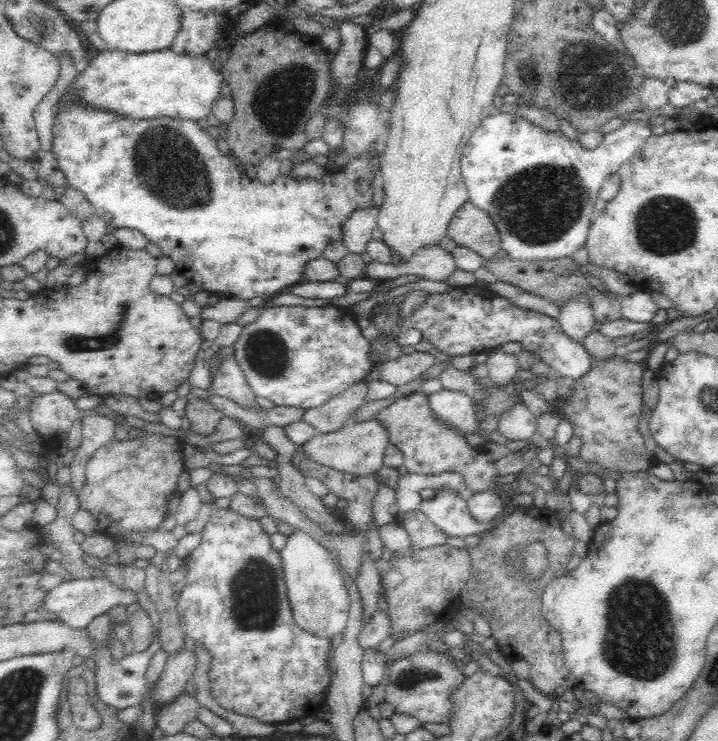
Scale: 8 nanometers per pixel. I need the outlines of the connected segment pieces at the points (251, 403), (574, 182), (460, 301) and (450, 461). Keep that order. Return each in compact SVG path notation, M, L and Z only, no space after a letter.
M234 355L221 362L208 395L224 396L239 406L251 408L251 410L262 410L262 407L256 403L256 395L248 386Z
M514 111L507 113L492 112L476 127L476 130L472 133L472 136L468 139L468 144L464 147L461 160L461 175L464 179L466 189L468 190L469 201L484 212L488 213L488 216L493 220L493 223L498 229L501 238L501 249L506 252L510 258L524 261L540 261L540 260L552 260L554 258L562 258L564 256L572 257L576 250L580 250L585 246L586 236L589 232L589 226L593 217L595 216L596 200L599 198L601 186L612 174L619 172L619 168L630 160L634 154L640 150L644 141L652 135L649 120L646 121L626 121L618 129L604 134L601 143L594 149L584 149L579 141L574 141L566 137L560 130L544 130L540 126L536 126L534 123L528 121L527 118L522 118Z
M476 284L456 287L454 292L426 292L426 302L412 311L407 326L419 330L422 340L428 340L450 357L486 352L506 342L520 342L522 348L540 356L542 362L570 381L580 380L592 368L593 358L583 343L574 342L564 334L556 318L535 310L522 310L507 298Z
M421 390L400 400L396 399L394 404L380 410L376 414L376 421L388 431L388 442L403 453L403 465L408 473L430 476L442 472L458 472L465 486L472 492L495 492L502 495L502 486L492 485L492 480L500 476L495 465L490 464L480 448L469 448L464 431L452 429L445 424L448 422L434 419L434 412L428 405L428 395Z

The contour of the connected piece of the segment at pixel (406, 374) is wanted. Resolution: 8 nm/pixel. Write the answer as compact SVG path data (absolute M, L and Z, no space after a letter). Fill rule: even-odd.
M415 350L406 354L402 351L402 355L390 358L380 366L380 380L400 387L418 378L435 363L430 353Z

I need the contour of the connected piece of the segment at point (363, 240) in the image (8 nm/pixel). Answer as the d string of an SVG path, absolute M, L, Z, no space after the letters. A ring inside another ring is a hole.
M371 207L353 210L347 221L343 224L343 245L349 253L361 254L365 252L366 245L372 238L372 230L377 227L379 209Z

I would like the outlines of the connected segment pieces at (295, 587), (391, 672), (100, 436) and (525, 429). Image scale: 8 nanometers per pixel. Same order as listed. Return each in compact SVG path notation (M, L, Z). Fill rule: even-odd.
M296 529L294 534L286 538L286 545L279 550L279 555L295 623L310 634L332 639L346 628L350 616L350 599L340 567L328 552L324 545L320 545L306 532Z
M437 649L414 652L406 658L387 665L385 701L394 706L395 712L414 716L422 724L436 722L448 724L455 710L449 701L449 694L466 680L464 670L457 667L456 659L448 652L438 653Z
M94 414L82 417L82 441L78 453L69 465L71 488L79 494L84 486L85 467L89 459L106 443L115 438L115 422L106 416Z
M524 403L516 404L506 410L499 418L498 431L509 440L531 442L536 433L537 418Z

